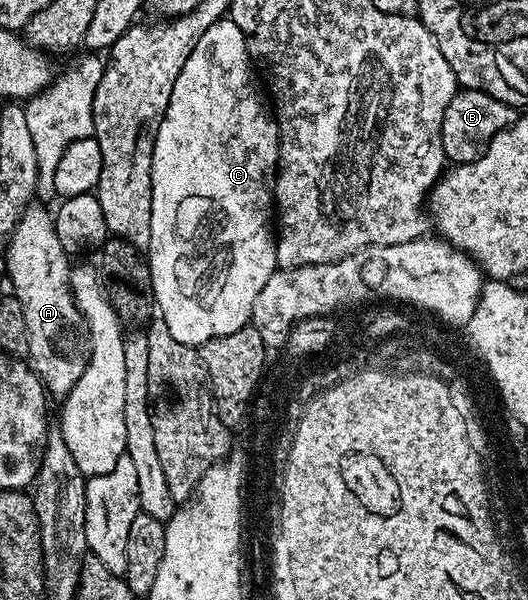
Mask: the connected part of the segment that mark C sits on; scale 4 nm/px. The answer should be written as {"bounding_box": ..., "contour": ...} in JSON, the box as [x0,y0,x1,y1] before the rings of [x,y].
{"bounding_box":[145,16,279,348],"contour":[[[224,16],[224,17],[222,17],[222,18],[220,18],[220,19],[219,19],[219,21],[218,21],[218,22],[215,22],[215,23],[214,23],[214,24],[213,24],[213,25],[211,25],[211,26],[210,26],[210,27],[209,27],[209,28],[205,28],[205,36],[201,36],[201,40],[197,40],[197,44],[196,44],[196,45],[195,45],[195,47],[194,47],[194,48],[193,48],[193,52],[192,52],[192,53],[191,53],[191,55],[190,55],[190,56],[189,56],[189,60],[185,60],[185,68],[181,68],[181,76],[177,76],[177,84],[173,84],[173,96],[169,96],[169,108],[168,108],[168,109],[167,109],[167,111],[166,111],[166,112],[165,112],[165,116],[164,116],[164,117],[163,117],[163,119],[162,119],[162,120],[161,120],[161,124],[160,124],[160,125],[159,125],[159,131],[158,131],[158,132],[157,132],[157,136],[156,136],[156,137],[155,137],[155,147],[154,147],[154,148],[153,148],[153,168],[152,168],[152,169],[151,169],[151,187],[152,187],[152,188],[153,188],[153,212],[152,212],[152,213],[151,213],[151,223],[150,223],[150,224],[149,224],[149,244],[148,244],[148,245],[147,245],[147,249],[146,249],[146,251],[145,251],[145,257],[146,257],[146,260],[147,260],[147,263],[148,263],[148,264],[149,264],[149,268],[150,268],[150,269],[151,269],[151,279],[152,279],[152,280],[153,280],[153,292],[154,292],[154,293],[155,293],[155,305],[156,305],[156,307],[157,307],[157,310],[158,310],[158,313],[159,313],[159,314],[160,314],[160,315],[161,315],[161,321],[163,321],[163,323],[164,323],[164,324],[165,324],[165,328],[169,328],[169,336],[173,336],[173,340],[178,340],[178,342],[179,342],[179,343],[181,343],[181,344],[185,344],[185,345],[186,345],[186,346],[194,346],[194,347],[196,347],[196,348],[198,348],[198,347],[201,347],[201,346],[204,346],[204,344],[205,344],[205,343],[207,343],[207,342],[208,342],[208,341],[209,341],[209,340],[213,340],[213,339],[214,339],[214,338],[216,338],[216,337],[217,337],[217,336],[229,336],[229,332],[237,332],[237,328],[241,328],[241,327],[242,327],[242,326],[245,326],[245,325],[248,325],[248,323],[250,323],[250,321],[251,321],[251,313],[252,313],[252,312],[253,312],[253,302],[254,302],[254,301],[255,301],[255,300],[257,300],[257,296],[258,296],[258,295],[260,295],[260,293],[261,293],[261,288],[265,288],[265,284],[266,284],[266,282],[267,282],[267,281],[268,281],[268,280],[269,280],[269,276],[273,276],[273,275],[274,275],[274,274],[275,274],[275,271],[276,271],[276,269],[277,269],[277,263],[276,263],[276,261],[275,261],[275,243],[276,243],[276,241],[277,241],[277,234],[276,234],[276,231],[275,231],[275,230],[274,230],[274,229],[273,229],[273,219],[274,219],[274,218],[275,218],[275,217],[276,217],[276,214],[277,214],[277,211],[276,211],[276,209],[275,209],[275,207],[274,207],[274,204],[275,204],[275,192],[274,192],[274,188],[275,188],[275,175],[276,175],[276,173],[277,173],[277,167],[278,167],[278,164],[279,164],[279,124],[278,124],[278,122],[276,122],[276,121],[275,121],[275,116],[274,116],[274,113],[272,113],[272,111],[271,111],[271,110],[270,110],[270,109],[269,109],[269,106],[268,106],[268,103],[267,103],[267,102],[266,102],[266,101],[265,101],[265,98],[264,98],[264,95],[263,95],[263,94],[262,94],[262,93],[261,93],[261,90],[260,90],[260,94],[261,94],[261,95],[259,95],[259,90],[258,90],[258,88],[257,88],[257,87],[255,87],[255,78],[254,78],[254,77],[255,77],[255,78],[256,78],[256,75],[255,75],[255,74],[254,74],[254,73],[253,73],[253,63],[252,63],[252,61],[251,61],[251,57],[250,57],[250,56],[249,56],[249,52],[248,52],[248,51],[247,51],[247,41],[246,41],[246,40],[245,40],[245,36],[244,36],[244,35],[243,35],[243,33],[242,33],[242,32],[241,32],[241,28],[237,28],[237,24],[236,24],[236,23],[235,23],[235,22],[233,22],[233,21],[231,21],[231,19],[230,19],[230,17],[227,17],[227,16]]]}

